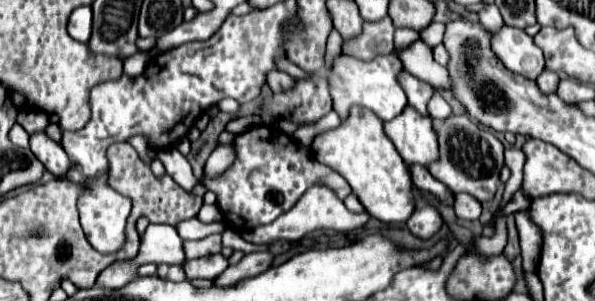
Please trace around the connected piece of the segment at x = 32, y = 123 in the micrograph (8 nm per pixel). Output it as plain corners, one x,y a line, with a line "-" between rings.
23,110
23,112
19,112
17,122
19,122
29,134
45,132
47,126
51,124
49,116
47,116
45,112
39,112
39,110

